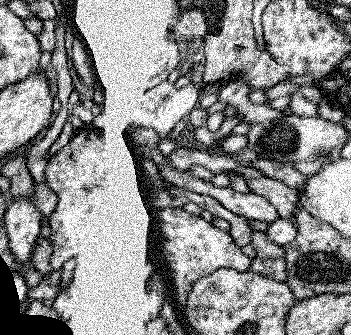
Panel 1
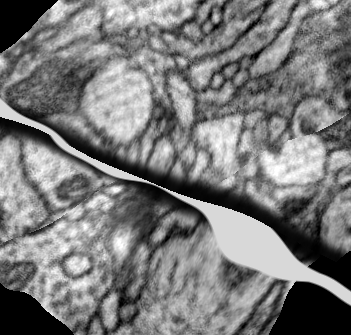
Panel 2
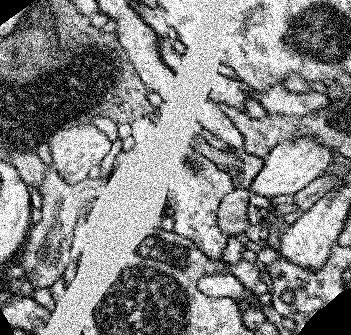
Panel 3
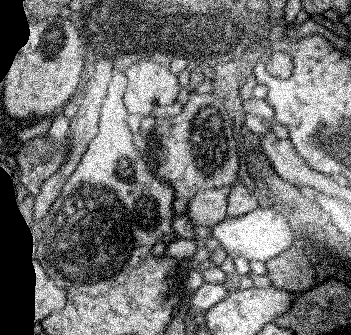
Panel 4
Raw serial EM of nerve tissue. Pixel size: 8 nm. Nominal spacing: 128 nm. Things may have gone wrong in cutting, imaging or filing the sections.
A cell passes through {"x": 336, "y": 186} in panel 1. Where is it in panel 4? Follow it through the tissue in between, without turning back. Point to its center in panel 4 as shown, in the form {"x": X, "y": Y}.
{"x": 262, "y": 234}

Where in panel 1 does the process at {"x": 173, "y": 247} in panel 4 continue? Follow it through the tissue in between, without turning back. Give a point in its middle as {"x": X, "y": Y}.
{"x": 93, "y": 159}

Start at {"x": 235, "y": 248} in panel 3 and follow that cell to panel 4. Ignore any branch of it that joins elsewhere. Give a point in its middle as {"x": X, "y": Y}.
{"x": 181, "y": 223}

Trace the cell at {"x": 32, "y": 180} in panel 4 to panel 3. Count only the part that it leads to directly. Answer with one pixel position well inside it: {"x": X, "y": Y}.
{"x": 48, "y": 248}

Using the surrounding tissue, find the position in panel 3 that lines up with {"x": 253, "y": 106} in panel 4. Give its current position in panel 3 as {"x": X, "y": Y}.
{"x": 210, "y": 117}

